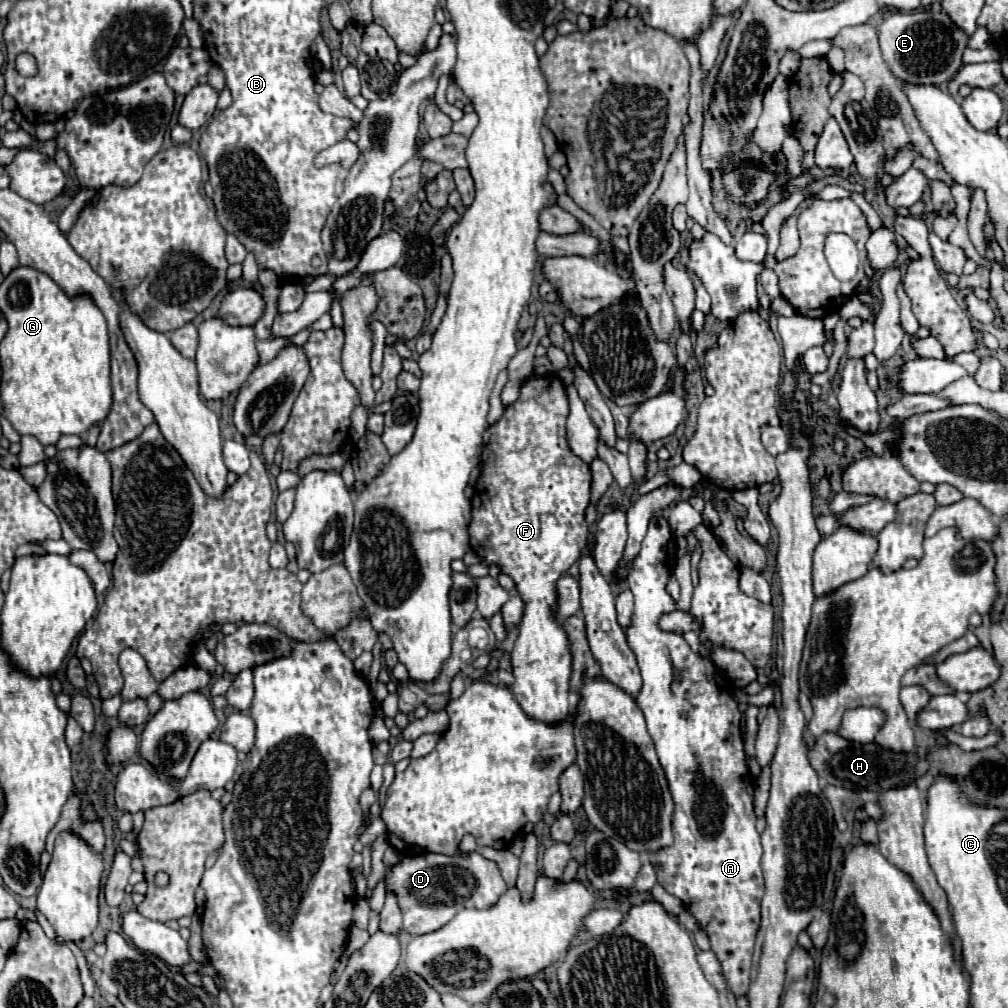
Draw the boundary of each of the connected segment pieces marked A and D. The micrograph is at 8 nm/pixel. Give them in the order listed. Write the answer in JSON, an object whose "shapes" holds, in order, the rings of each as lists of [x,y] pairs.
{"shapes":[[[[653,517],[651,523],[649,523],[649,531],[641,543],[641,551],[639,555],[633,559],[633,567],[631,567],[631,573],[627,575],[627,585],[631,589],[631,593],[635,595],[635,615],[633,615],[633,623],[631,627],[627,629],[627,641],[629,641],[629,647],[633,649],[635,657],[637,657],[637,663],[639,663],[639,669],[641,669],[641,677],[643,677],[643,687],[641,687],[641,693],[637,697],[637,705],[641,707],[643,715],[645,715],[645,721],[647,721],[647,729],[649,729],[649,735],[653,737],[653,743],[655,743],[655,749],[657,749],[657,755],[659,755],[659,761],[661,761],[661,767],[665,769],[665,775],[667,775],[667,781],[669,781],[669,789],[671,789],[671,795],[673,795],[673,801],[675,801],[675,813],[673,813],[673,835],[675,835],[675,843],[667,849],[661,849],[657,855],[653,855],[653,865],[657,865],[657,877],[659,877],[659,883],[665,887],[667,893],[671,893],[673,897],[681,899],[683,905],[693,913],[693,917],[699,921],[701,929],[707,933],[709,941],[711,941],[711,951],[717,955],[721,967],[723,967],[723,977],[727,981],[727,987],[733,991],[735,997],[743,997],[747,993],[747,983],[749,983],[749,971],[751,971],[751,957],[753,957],[753,945],[755,945],[755,935],[759,931],[759,923],[761,923],[761,913],[759,913],[759,901],[763,897],[763,875],[761,875],[761,867],[759,867],[759,861],[761,861],[761,843],[759,843],[759,833],[755,829],[755,813],[753,813],[753,779],[751,779],[751,773],[747,769],[747,763],[745,763],[745,751],[743,751],[743,739],[741,739],[741,711],[739,711],[739,705],[737,701],[729,695],[727,689],[731,689],[731,685],[725,681],[725,677],[719,673],[719,669],[709,661],[709,659],[701,659],[697,653],[691,651],[691,647],[685,643],[685,639],[681,635],[675,635],[675,633],[665,633],[657,627],[657,621],[659,621],[659,615],[663,613],[671,613],[677,609],[675,601],[667,595],[665,591],[665,585],[667,585],[667,579],[669,579],[669,571],[673,571],[673,561],[675,559],[675,537],[669,529],[669,523],[665,517]]],[[[421,853],[405,857],[401,865],[393,867],[387,889],[397,893],[399,907],[403,911],[403,929],[411,935],[425,935],[447,925],[465,907],[491,907],[507,891],[507,885],[499,875],[497,865],[479,853],[469,853],[461,859]]]]}

